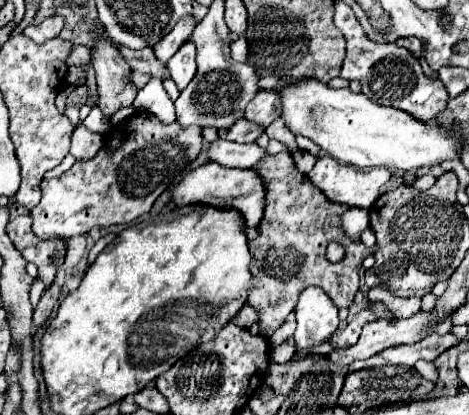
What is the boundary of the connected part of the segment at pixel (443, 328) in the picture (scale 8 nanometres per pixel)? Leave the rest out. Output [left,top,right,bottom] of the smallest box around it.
[329,312,453,366]

